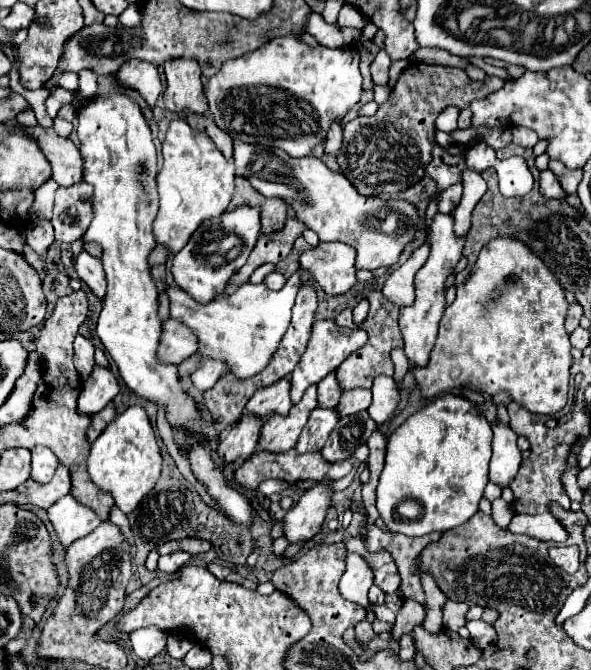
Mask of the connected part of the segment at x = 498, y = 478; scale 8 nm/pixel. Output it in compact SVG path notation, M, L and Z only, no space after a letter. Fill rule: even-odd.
M494 422L494 440L492 440L492 460L490 460L490 482L500 488L508 488L516 478L520 468L520 448L516 446L516 434L512 428Z

